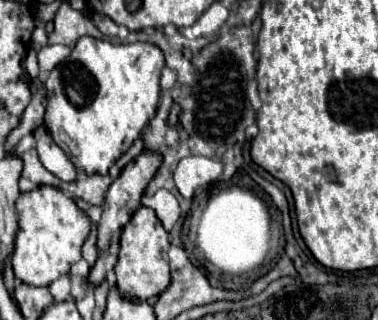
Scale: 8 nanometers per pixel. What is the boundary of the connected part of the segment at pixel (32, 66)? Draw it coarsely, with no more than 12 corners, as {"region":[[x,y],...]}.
{"region":[[28,51],[24,67],[29,77],[38,79],[36,51]]}

